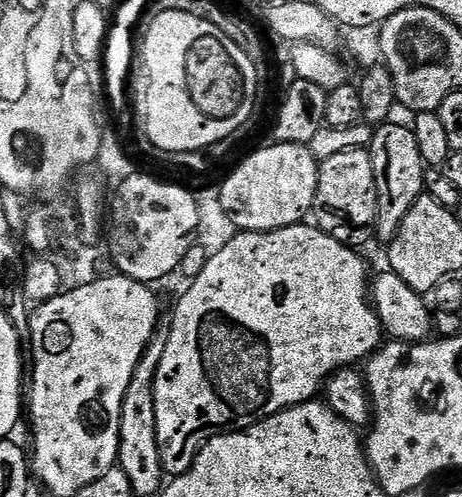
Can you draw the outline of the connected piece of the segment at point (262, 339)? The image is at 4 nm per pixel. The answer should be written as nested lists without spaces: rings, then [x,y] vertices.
[[[300,224],[286,226],[280,230],[266,230],[260,234],[236,233],[235,238],[229,240],[217,256],[207,259],[201,268],[201,274],[190,279],[188,286],[191,287],[180,296],[179,303],[175,306],[175,315],[171,318],[171,330],[166,331],[167,342],[163,345],[162,354],[159,355],[159,367],[155,373],[157,448],[161,464],[168,475],[184,474],[193,464],[197,448],[210,438],[216,438],[218,434],[232,434],[234,430],[244,430],[263,418],[288,410],[290,406],[299,406],[302,402],[312,401],[320,393],[324,382],[336,370],[351,368],[362,363],[379,348],[381,344],[379,317],[375,315],[375,307],[369,297],[367,266],[359,253],[358,249],[348,246],[346,242],[333,240],[333,236],[329,236],[314,224]]]

